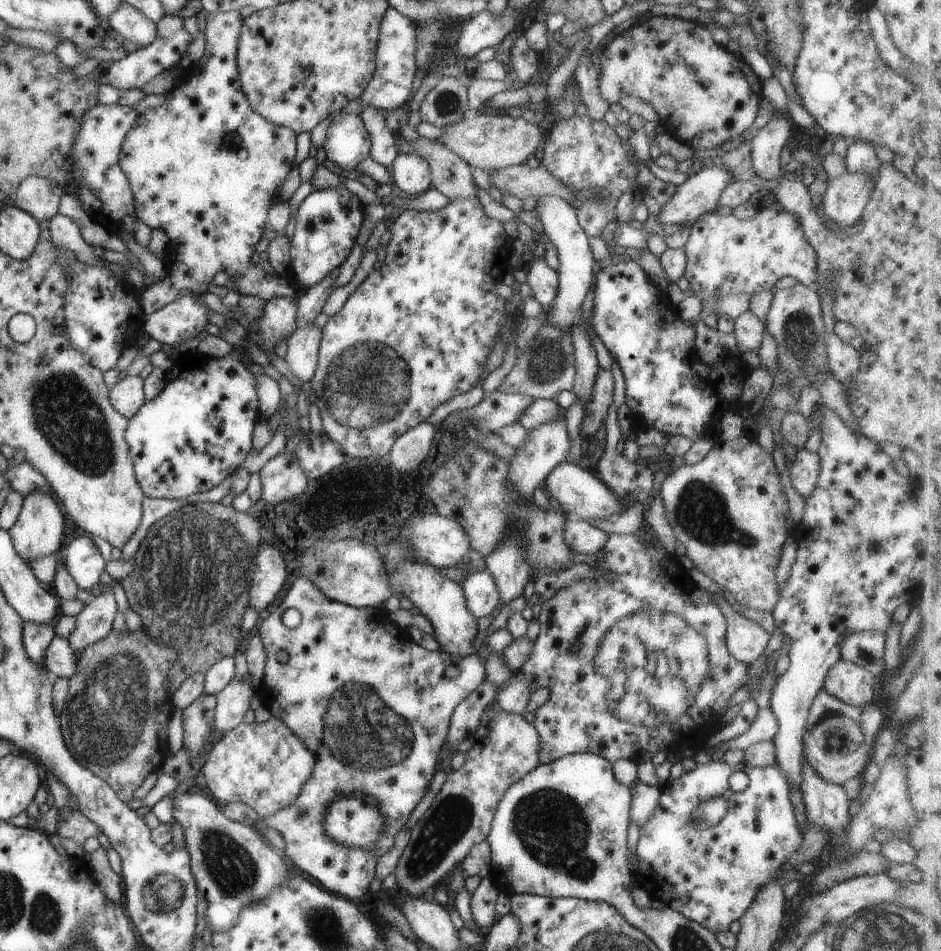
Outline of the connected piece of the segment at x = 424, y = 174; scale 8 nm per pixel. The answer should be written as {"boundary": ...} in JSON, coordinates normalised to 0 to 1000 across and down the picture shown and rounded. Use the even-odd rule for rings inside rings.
{"boundary":[[[424,162],[414,176],[418,196],[440,207],[458,197],[455,170],[441,162]]]}

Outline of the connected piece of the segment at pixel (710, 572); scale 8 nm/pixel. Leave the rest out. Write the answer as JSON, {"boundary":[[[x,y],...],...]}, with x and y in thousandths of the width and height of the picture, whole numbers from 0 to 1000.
{"boundary":[[[780,461],[780,463],[763,464],[761,468],[752,475],[748,484],[744,484],[742,488],[735,490],[725,489],[721,494],[712,496],[704,509],[700,523],[706,528],[706,538],[710,543],[710,549],[714,551],[714,557],[718,562],[718,568],[723,572],[729,574],[731,587],[738,593],[738,596],[747,601],[752,608],[757,609],[767,618],[772,618],[780,631],[799,641],[820,642],[825,633],[827,633],[828,624],[826,616],[826,608],[824,598],[830,589],[833,571],[838,566],[837,557],[835,556],[835,537],[838,536],[836,522],[832,516],[832,511],[829,508],[828,498],[823,488],[821,479],[813,475],[806,464],[798,464],[795,461]]]}

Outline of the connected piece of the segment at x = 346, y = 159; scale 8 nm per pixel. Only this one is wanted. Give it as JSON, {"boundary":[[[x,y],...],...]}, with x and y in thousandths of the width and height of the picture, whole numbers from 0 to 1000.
{"boundary":[[[363,118],[351,128],[344,155],[351,176],[373,182],[393,163],[393,141],[382,122]]]}

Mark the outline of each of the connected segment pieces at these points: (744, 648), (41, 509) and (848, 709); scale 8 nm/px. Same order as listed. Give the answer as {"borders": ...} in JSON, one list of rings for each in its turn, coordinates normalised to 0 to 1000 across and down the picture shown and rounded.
{"borders":[[[[753,623],[753,625],[759,629],[759,633],[765,637],[767,646],[772,648],[774,688],[780,694],[793,699],[806,694],[813,685],[819,668],[803,654],[794,652],[787,646],[782,645],[763,624]]],[[[36,515],[23,524],[23,536],[17,545],[17,550],[9,559],[12,563],[13,571],[17,581],[26,589],[36,589],[47,583],[63,580],[68,566],[68,540],[62,528],[53,519],[45,515]]],[[[874,721],[865,732],[857,757],[853,793],[857,799],[861,799],[859,803],[871,818],[882,824],[896,826],[899,820],[912,817],[918,811],[920,803],[927,798],[927,780],[940,760],[939,749],[931,740],[927,740],[923,746],[914,747],[894,738]]]]}

